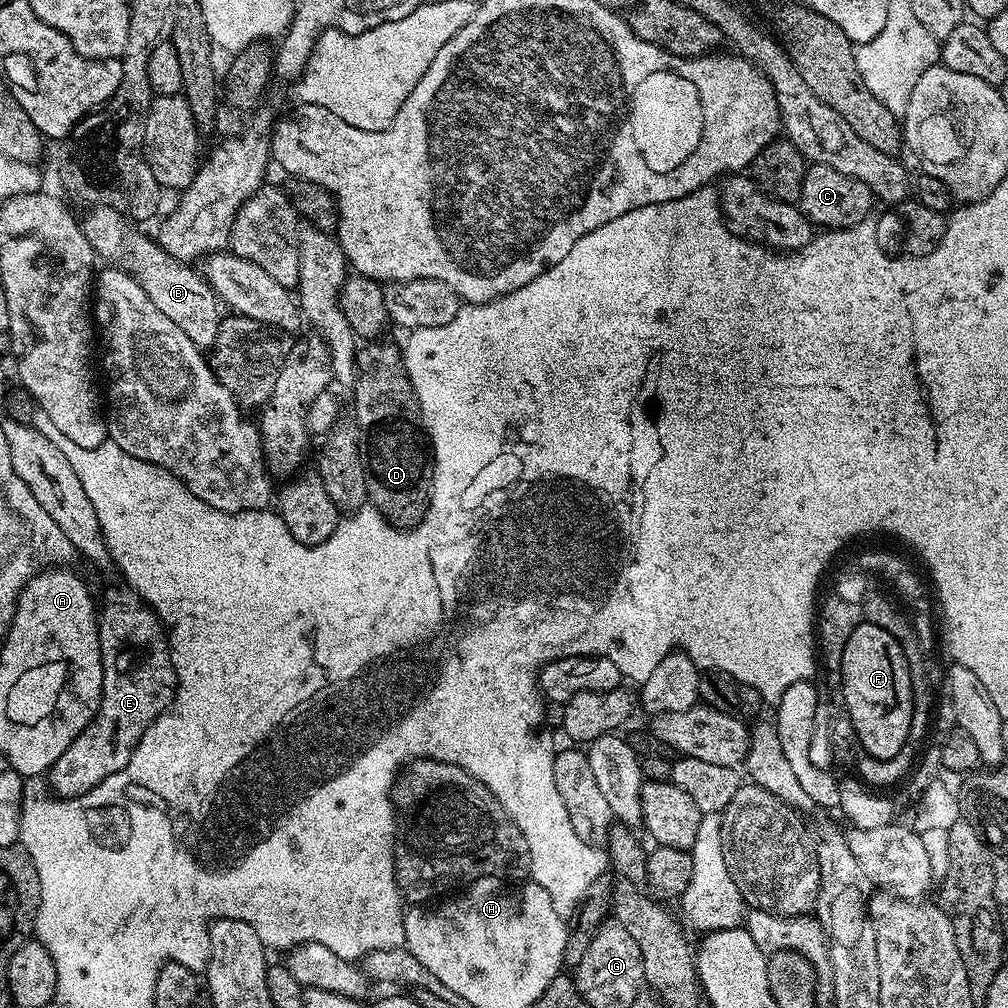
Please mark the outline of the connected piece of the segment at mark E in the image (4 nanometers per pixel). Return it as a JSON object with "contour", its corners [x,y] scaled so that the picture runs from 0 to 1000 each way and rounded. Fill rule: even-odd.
{"contour":[[[126,581],[107,583],[103,587],[103,603],[98,604],[99,644],[105,678],[99,703],[91,718],[65,740],[65,748],[54,756],[47,767],[51,785],[60,792],[80,790],[129,756],[141,728],[163,706],[175,691],[175,670],[161,616]]]}

